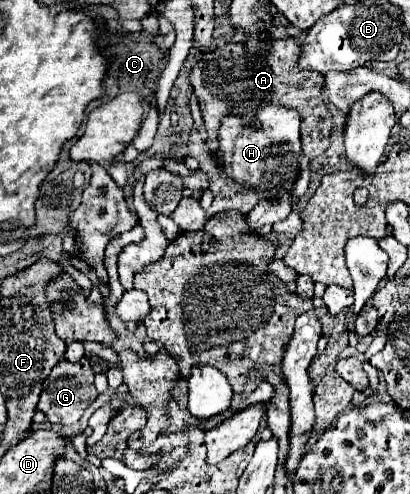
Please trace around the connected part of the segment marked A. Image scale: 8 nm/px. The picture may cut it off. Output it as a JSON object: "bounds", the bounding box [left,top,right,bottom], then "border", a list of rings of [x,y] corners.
{"bounds":[190,39,332,165],"border":[[[278,39],[272,41],[272,49],[266,55],[248,53],[242,49],[240,43],[230,43],[224,49],[216,49],[206,53],[202,61],[192,69],[190,81],[194,87],[194,95],[198,97],[204,125],[206,125],[206,147],[216,165],[220,157],[216,157],[218,145],[218,129],[220,121],[226,115],[246,117],[248,125],[254,127],[256,109],[262,103],[274,103],[292,107],[300,115],[300,139],[302,139],[302,155],[306,159],[318,159],[330,147],[330,133],[332,133],[332,113],[328,111],[322,99],[324,75],[322,73],[308,73],[296,65],[296,57],[300,57],[300,39]]]}

